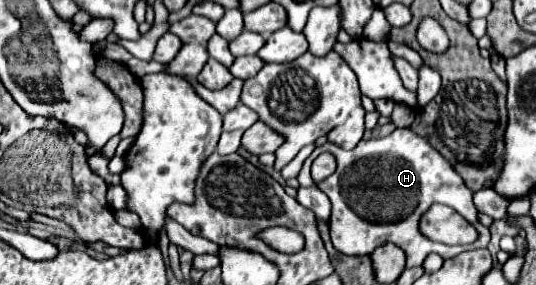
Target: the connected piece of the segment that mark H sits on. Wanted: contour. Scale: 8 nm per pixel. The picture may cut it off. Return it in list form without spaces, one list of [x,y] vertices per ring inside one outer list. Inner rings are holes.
[[[407,127],[405,129],[395,129],[391,135],[387,135],[383,139],[361,141],[351,151],[345,151],[345,149],[341,149],[341,147],[327,141],[325,145],[317,147],[311,153],[311,157],[303,163],[303,169],[299,171],[299,177],[297,177],[301,187],[309,187],[313,183],[309,167],[311,167],[311,161],[323,151],[333,153],[335,159],[337,159],[337,171],[331,177],[327,177],[325,181],[321,181],[319,189],[331,199],[331,205],[333,205],[333,215],[329,219],[331,239],[333,239],[335,249],[339,249],[341,253],[345,253],[345,255],[369,255],[381,243],[395,243],[397,247],[401,247],[405,251],[407,267],[417,267],[417,265],[423,265],[423,261],[425,261],[425,257],[429,253],[439,253],[441,257],[445,255],[443,259],[451,259],[451,257],[455,257],[455,255],[459,255],[463,251],[487,247],[491,235],[489,235],[489,229],[483,227],[479,223],[479,219],[477,219],[477,209],[473,205],[473,191],[465,185],[465,181],[459,177],[459,173],[455,173],[455,169],[451,169],[451,163],[447,159],[443,159],[443,155],[437,153],[437,149],[427,145],[427,141],[423,141],[423,137],[415,135],[411,129],[407,129]],[[433,203],[449,205],[459,215],[465,215],[467,221],[479,231],[479,239],[475,243],[471,243],[471,245],[449,247],[449,245],[441,245],[441,243],[435,243],[435,241],[429,241],[427,237],[423,237],[419,233],[419,219]]]

